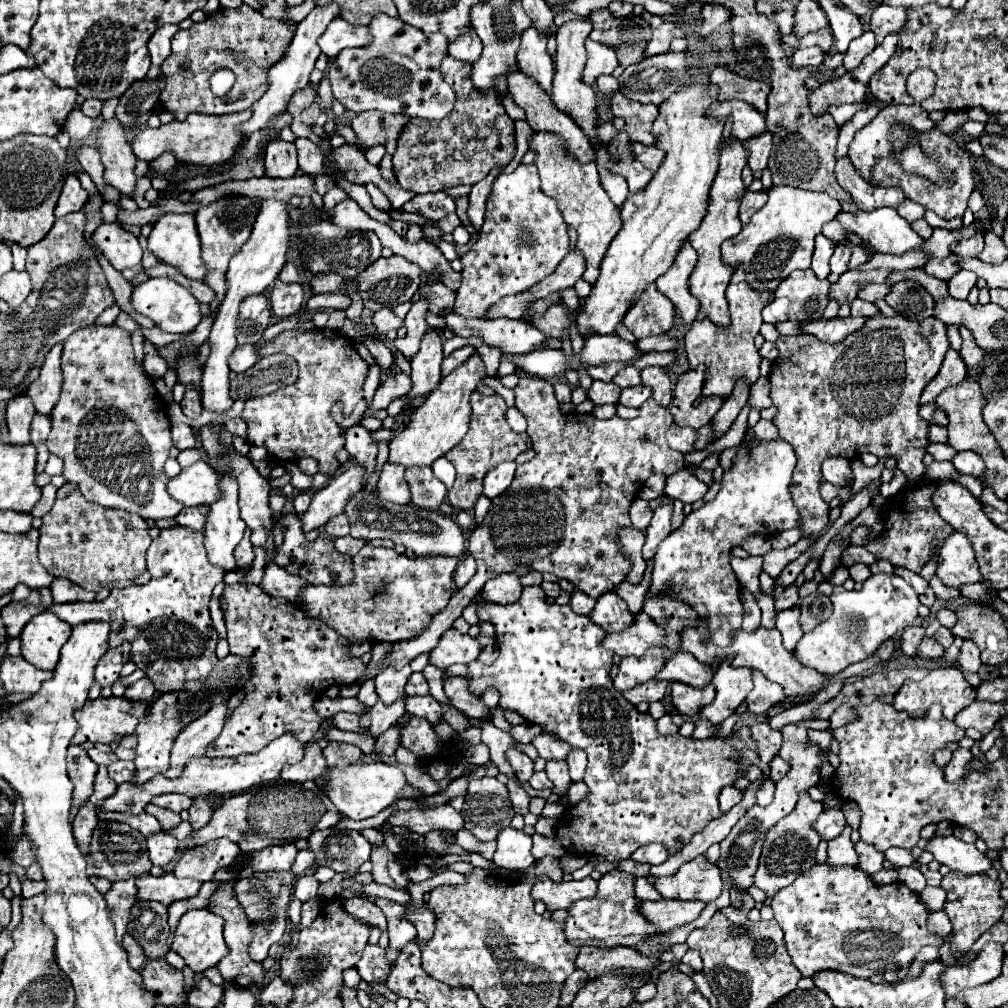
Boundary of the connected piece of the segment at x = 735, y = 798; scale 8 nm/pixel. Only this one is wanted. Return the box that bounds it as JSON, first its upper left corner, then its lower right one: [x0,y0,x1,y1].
[719,786,743,812]

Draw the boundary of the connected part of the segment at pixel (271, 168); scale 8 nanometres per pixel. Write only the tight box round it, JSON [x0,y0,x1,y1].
[265,140,297,178]

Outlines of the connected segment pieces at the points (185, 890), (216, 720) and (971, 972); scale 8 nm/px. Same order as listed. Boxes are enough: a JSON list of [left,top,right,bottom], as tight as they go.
[[135,872,201,904],[165,700,229,778],[939,942,1005,998]]

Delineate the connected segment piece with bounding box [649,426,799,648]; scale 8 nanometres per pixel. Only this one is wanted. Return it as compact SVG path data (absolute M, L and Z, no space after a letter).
M747 426L745 438L737 446L737 454L731 462L731 468L725 470L721 478L721 490L717 492L715 500L703 504L699 510L693 510L689 516L685 516L683 524L677 530L673 530L671 536L667 536L655 552L653 580L651 580L649 592L651 594L671 592L679 600L693 606L701 618L709 620L709 628L713 630L713 642L721 648L725 648L731 642L731 632L741 628L741 620L743 620L743 604L741 604L741 592L739 592L741 586L727 560L729 552L733 546L739 546L751 534L761 534L769 538L783 530L799 526L799 514L789 494L789 484L791 484L795 462L797 462L797 456L793 448L785 444L785 440L775 438L769 442L761 442L755 436L753 428Z

